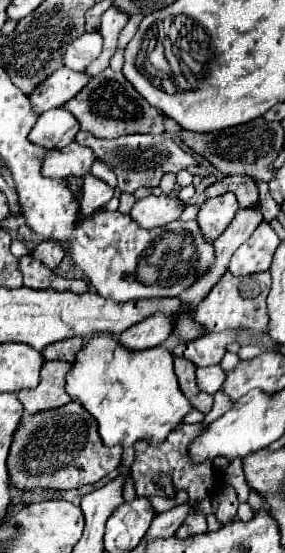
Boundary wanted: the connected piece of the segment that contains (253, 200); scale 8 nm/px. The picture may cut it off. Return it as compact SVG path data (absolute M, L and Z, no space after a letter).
M224 177L222 181L210 185L206 189L206 197L218 197L222 193L228 193L232 191L236 197L238 197L238 203L240 203L240 209L250 209L250 207L256 207L260 205L258 201L258 187L254 183L252 177Z

